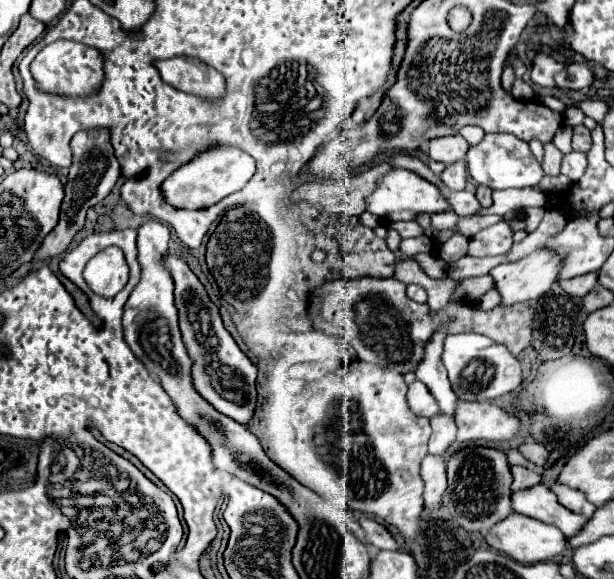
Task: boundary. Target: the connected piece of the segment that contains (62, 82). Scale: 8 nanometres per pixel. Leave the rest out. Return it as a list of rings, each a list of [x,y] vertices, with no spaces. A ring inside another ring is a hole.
[[[58,40],[46,45],[36,55],[32,63],[32,75],[42,91],[84,97],[94,93],[102,83],[102,55],[82,43]]]

